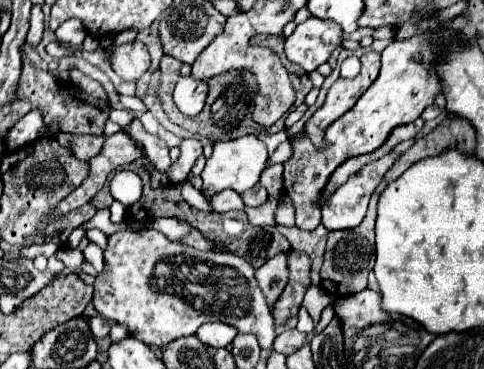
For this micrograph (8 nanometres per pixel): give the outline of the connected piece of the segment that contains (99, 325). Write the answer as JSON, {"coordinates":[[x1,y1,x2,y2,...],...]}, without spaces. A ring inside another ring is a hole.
{"coordinates":[[89,318,89,326,95,338,105,338,109,334,109,322,103,318]]}

